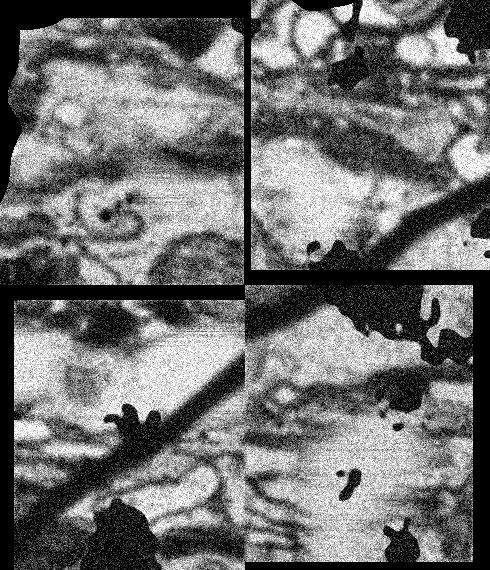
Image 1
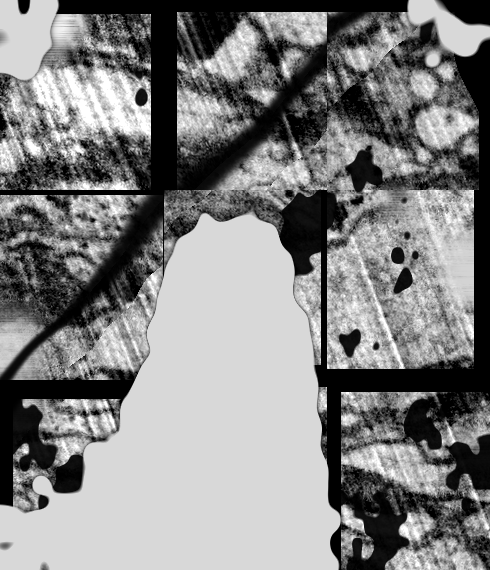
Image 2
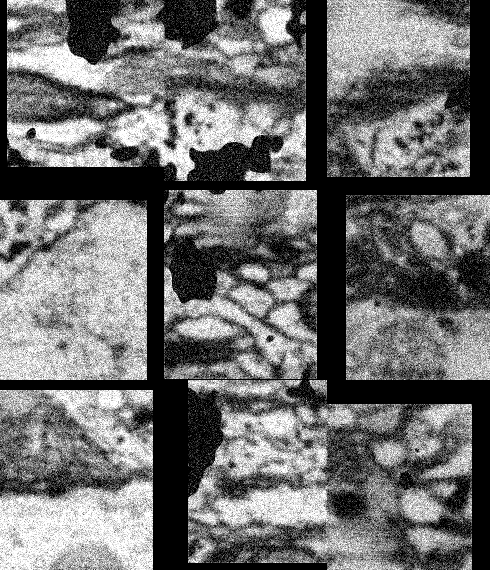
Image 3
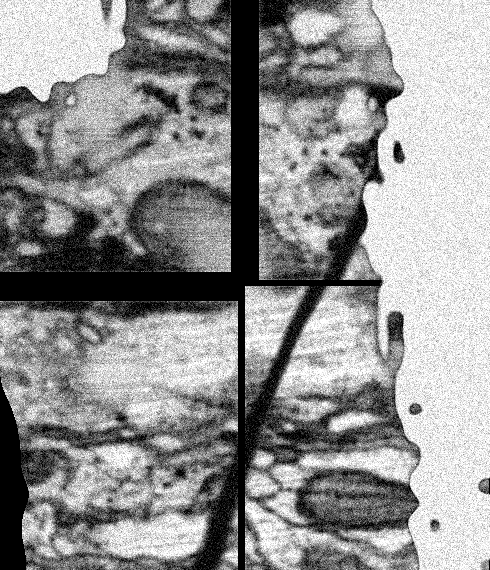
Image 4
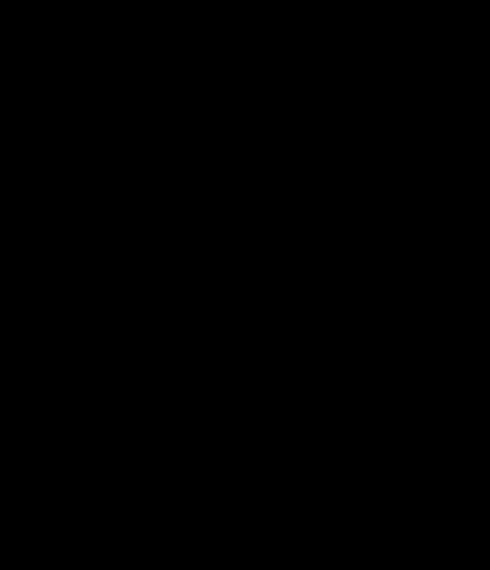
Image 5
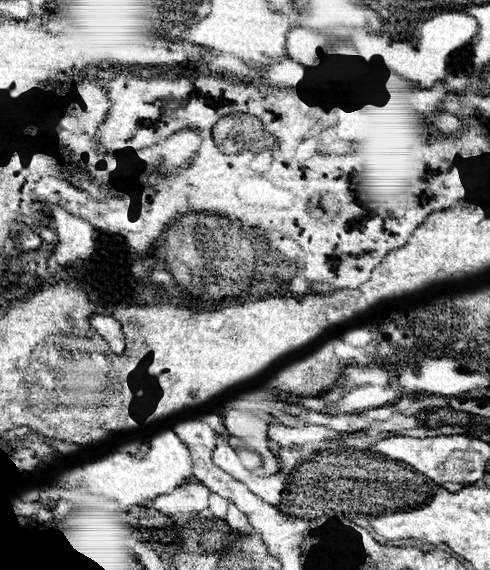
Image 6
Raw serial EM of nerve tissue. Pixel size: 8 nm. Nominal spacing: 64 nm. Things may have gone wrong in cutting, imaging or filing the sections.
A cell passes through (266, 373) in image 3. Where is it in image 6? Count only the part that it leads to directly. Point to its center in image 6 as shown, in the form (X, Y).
(236, 520)

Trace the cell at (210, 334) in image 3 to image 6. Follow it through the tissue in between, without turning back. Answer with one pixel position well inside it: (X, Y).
(188, 499)

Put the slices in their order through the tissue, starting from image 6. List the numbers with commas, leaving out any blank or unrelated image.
6, 4, 3, 2, 1

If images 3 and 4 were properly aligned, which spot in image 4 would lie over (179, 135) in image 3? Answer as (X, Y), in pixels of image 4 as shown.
(185, 132)

